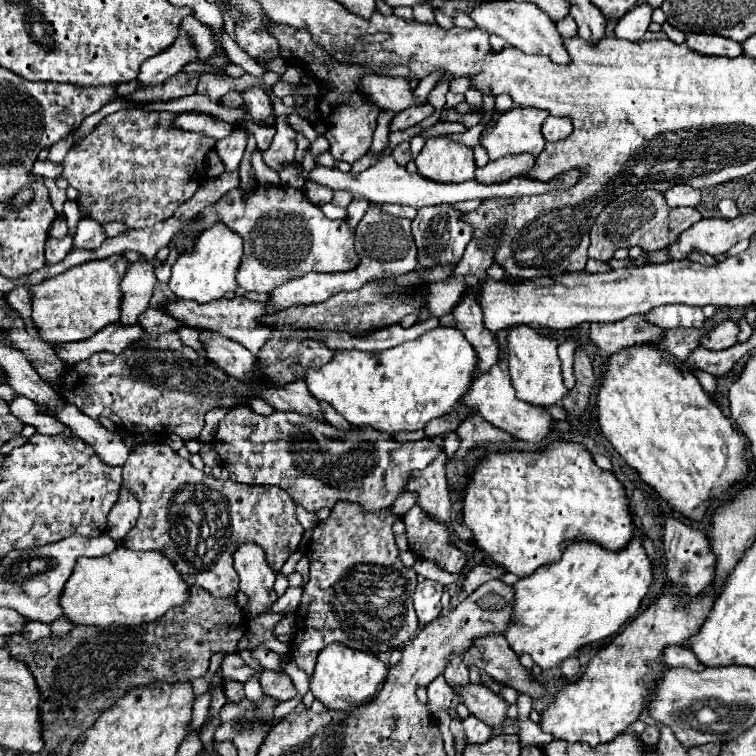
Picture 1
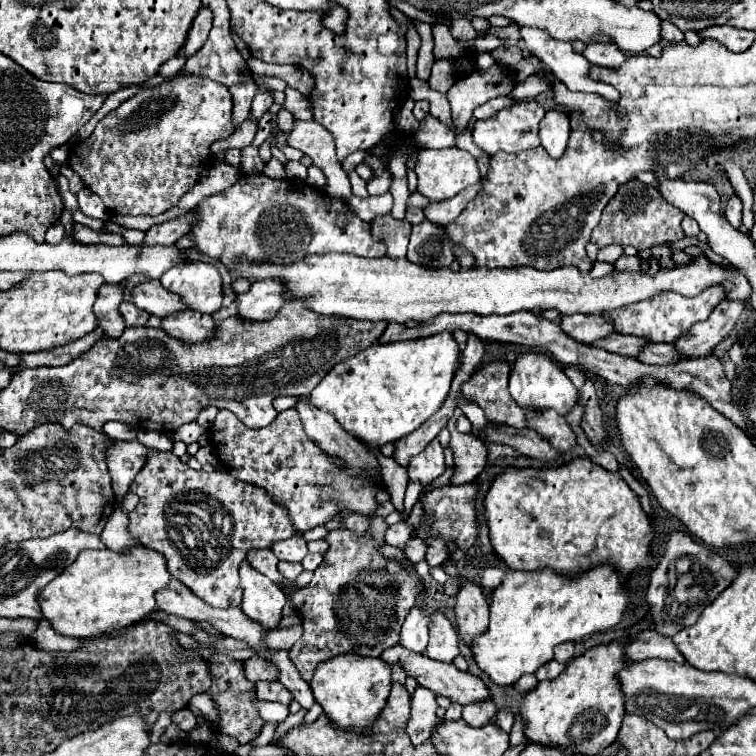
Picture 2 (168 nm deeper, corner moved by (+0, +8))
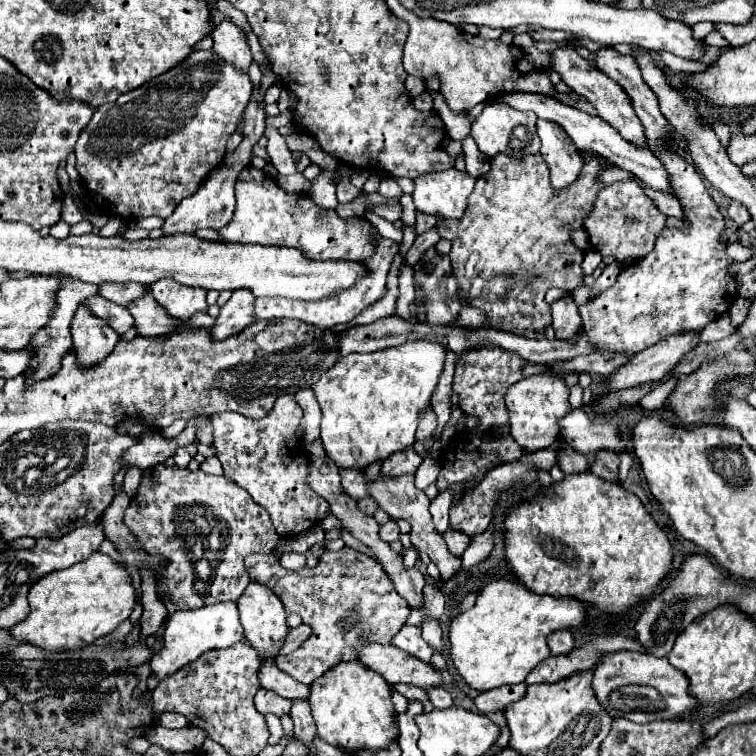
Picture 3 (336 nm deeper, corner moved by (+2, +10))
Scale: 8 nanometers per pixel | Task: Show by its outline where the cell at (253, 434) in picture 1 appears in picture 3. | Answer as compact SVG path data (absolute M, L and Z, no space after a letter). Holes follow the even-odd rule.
M280 395L274 403L272 413L266 415L262 421L240 417L240 413L218 413L216 417L212 417L214 447L216 447L216 457L220 459L224 467L224 477L238 483L242 489L246 489L250 497L270 513L270 519L280 537L300 535L312 529L314 525L320 525L324 517L330 515L328 501L324 501L324 497L308 489L308 461L310 459L308 459L306 449L302 449L300 439L296 437L296 429L300 427L300 421L302 421L302 409L294 401L294 395Z

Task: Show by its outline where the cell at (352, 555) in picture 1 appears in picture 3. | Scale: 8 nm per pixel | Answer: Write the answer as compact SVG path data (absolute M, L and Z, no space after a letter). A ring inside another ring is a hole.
M344 547L340 551L324 553L318 561L318 567L312 571L288 571L278 563L278 557L274 555L248 555L246 557L246 569L250 573L252 581L268 585L284 603L288 613L298 613L302 617L302 623L312 627L312 637L300 645L300 649L292 651L290 655L276 657L276 665L294 677L300 683L310 685L314 679L318 679L322 673L332 669L334 665L342 661L356 659L356 649L364 643L380 643L388 645L390 639L398 633L398 629L406 623L410 615L408 603L396 593L392 579L384 573L380 563L376 563L372 557L362 555L360 551L354 551L350 547Z

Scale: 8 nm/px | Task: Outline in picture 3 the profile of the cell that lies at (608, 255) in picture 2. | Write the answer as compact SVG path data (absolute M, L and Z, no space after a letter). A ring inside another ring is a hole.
M586 251L586 257L584 257L584 263L582 263L582 269L586 275L592 275L602 263L602 255L598 251Z

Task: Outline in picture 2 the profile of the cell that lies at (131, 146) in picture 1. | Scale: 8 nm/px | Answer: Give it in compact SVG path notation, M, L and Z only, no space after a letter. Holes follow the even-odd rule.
M178 73L178 77L156 87L142 87L134 97L106 115L98 123L98 131L90 137L90 147L80 149L70 159L70 167L104 201L112 215L162 215L176 207L180 197L196 185L210 161L212 143L226 139L232 131L232 95L228 87L206 77Z

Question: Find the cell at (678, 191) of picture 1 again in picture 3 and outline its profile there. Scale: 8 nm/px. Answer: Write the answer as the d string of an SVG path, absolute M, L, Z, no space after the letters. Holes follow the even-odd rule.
M610 167L610 169L602 171L600 181L602 181L604 185L616 183L616 181L634 181L634 175L632 175L630 171L622 171L620 167Z

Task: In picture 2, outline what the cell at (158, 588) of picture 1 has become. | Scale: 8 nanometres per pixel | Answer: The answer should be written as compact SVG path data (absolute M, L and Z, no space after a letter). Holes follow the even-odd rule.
M136 547L128 553L86 549L70 567L66 567L66 571L62 571L38 593L38 603L42 617L56 633L90 639L134 625L148 615L156 607L154 591L166 587L170 577L166 559L148 547Z

